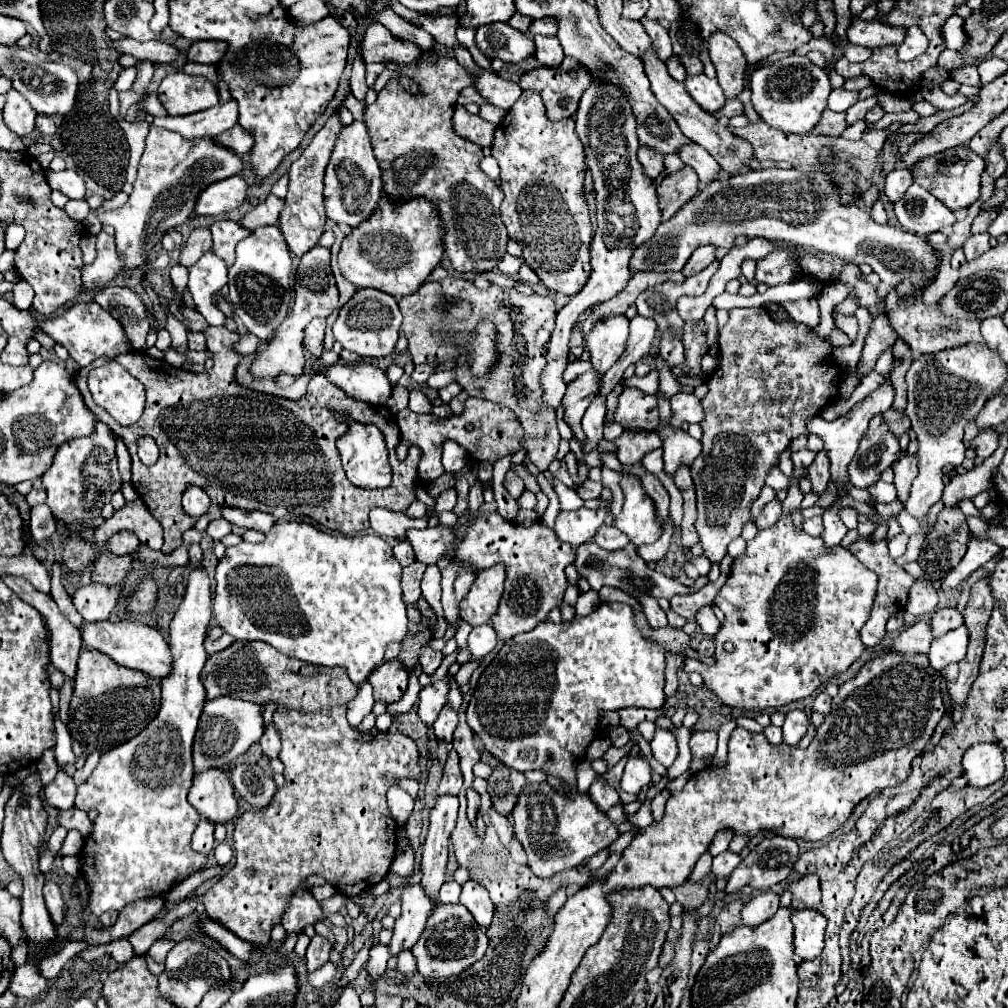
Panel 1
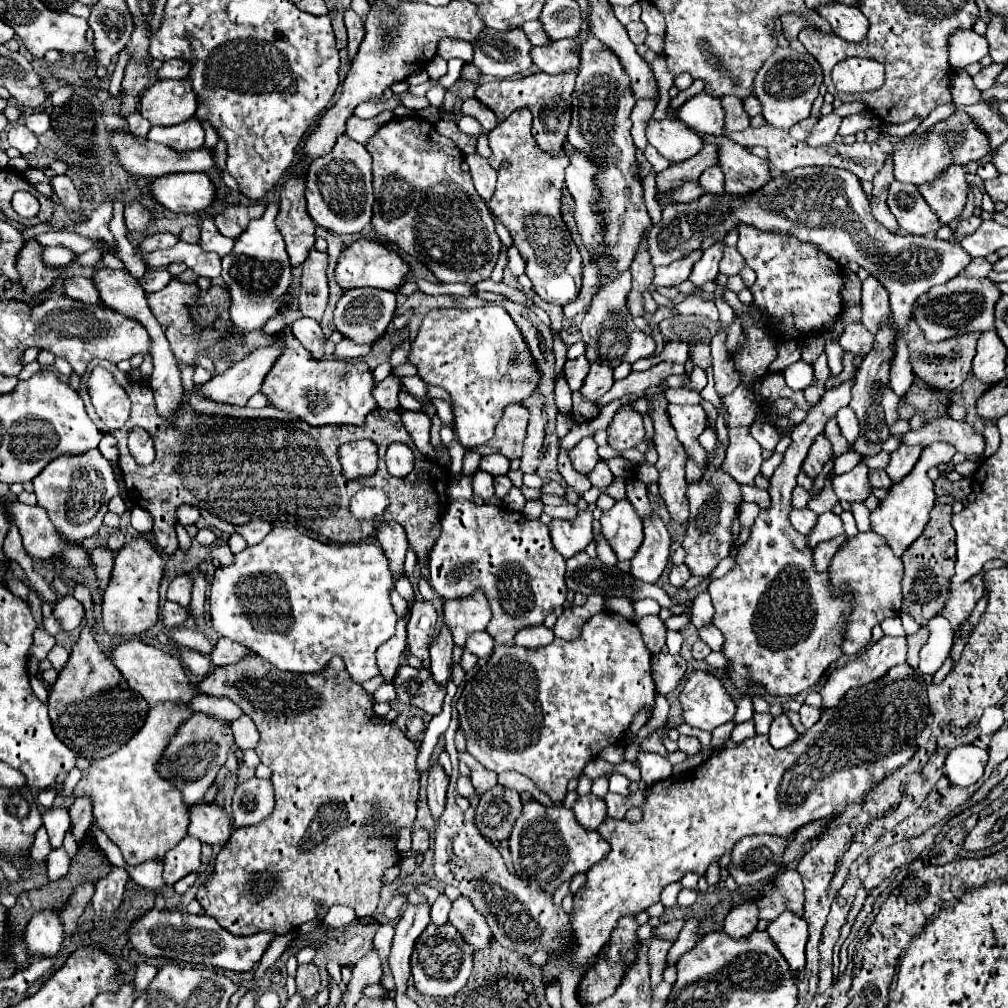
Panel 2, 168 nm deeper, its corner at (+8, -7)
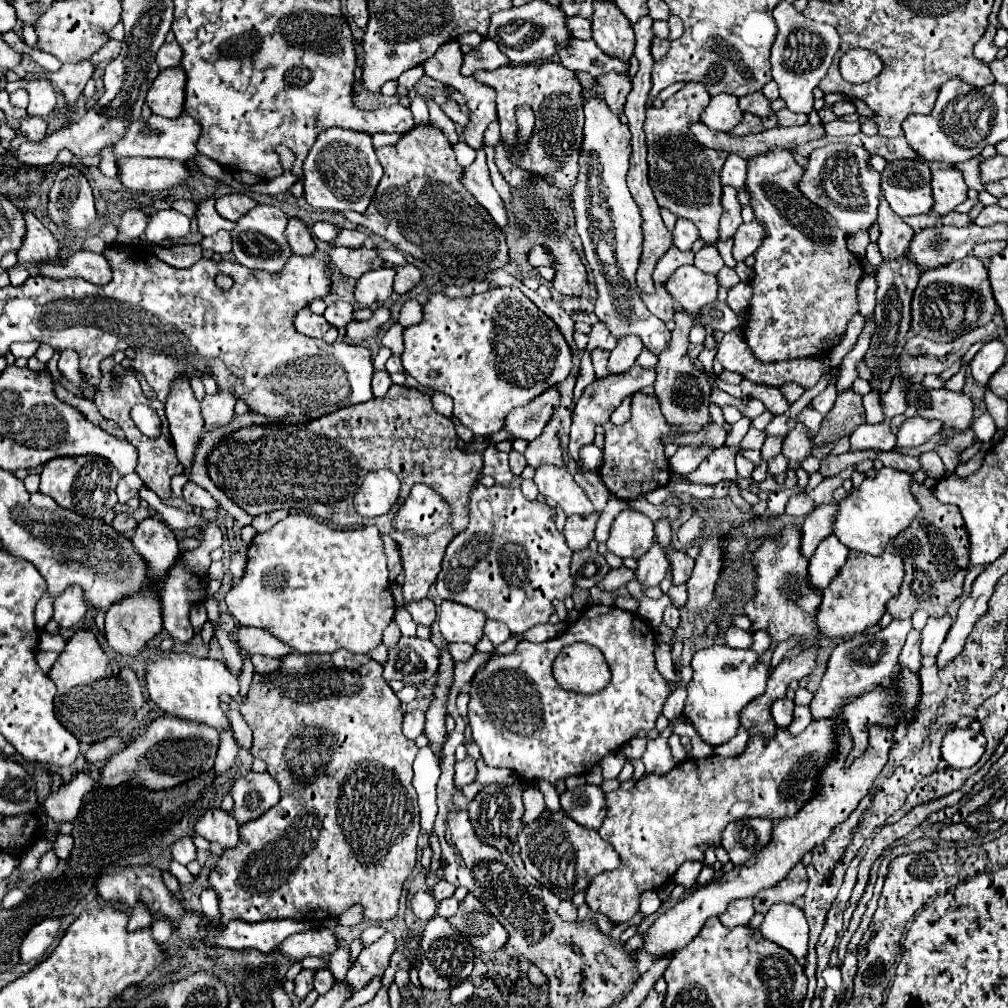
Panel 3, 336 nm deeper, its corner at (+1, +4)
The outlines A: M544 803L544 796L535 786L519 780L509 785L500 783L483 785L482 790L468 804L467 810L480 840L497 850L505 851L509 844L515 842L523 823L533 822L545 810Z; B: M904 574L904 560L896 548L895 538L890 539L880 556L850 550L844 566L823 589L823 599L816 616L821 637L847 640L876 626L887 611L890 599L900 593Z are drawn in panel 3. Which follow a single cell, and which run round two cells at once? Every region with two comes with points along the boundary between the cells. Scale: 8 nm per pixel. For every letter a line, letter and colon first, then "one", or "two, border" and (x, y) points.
A: two, border (528, 783), (522, 795), (524, 813), (521, 819), (523, 822)
B: one

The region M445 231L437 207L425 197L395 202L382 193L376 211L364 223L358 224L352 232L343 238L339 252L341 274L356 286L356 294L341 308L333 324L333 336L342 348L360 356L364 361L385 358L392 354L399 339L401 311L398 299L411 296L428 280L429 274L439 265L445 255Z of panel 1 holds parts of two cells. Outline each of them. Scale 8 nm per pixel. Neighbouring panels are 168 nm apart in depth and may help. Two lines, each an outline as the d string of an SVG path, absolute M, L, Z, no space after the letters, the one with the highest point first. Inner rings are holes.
M382 193L376 211L364 223L358 224L352 232L343 238L339 252L341 274L359 288L375 288L393 296L396 300L411 296L428 280L429 274L439 265L445 255L445 231L437 207L425 197L395 202Z
M359 288L341 308L332 332L335 341L339 342L343 349L359 355L364 361L373 361L392 354L401 333L400 324L402 315L396 298L380 292L379 289Z

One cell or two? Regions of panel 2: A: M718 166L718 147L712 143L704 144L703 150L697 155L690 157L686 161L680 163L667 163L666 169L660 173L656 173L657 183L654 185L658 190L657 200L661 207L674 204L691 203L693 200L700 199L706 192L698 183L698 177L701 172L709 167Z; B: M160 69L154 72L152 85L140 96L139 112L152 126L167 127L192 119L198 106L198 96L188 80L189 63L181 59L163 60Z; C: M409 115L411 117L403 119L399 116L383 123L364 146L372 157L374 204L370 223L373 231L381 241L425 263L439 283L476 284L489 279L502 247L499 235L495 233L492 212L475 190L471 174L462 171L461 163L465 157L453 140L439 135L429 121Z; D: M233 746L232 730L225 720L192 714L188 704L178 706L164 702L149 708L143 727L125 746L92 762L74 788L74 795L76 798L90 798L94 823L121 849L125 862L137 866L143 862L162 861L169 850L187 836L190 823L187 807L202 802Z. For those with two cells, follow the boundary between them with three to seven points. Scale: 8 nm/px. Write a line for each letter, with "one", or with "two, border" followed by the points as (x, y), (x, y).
A: two, border (697, 180), (684, 181), (675, 188), (658, 193)
B: two, border (187, 78), (171, 78), (155, 79)
C: one
D: two, border (192, 716), (168, 737), (165, 747), (155, 761), (156, 772), (177, 789), (188, 805)

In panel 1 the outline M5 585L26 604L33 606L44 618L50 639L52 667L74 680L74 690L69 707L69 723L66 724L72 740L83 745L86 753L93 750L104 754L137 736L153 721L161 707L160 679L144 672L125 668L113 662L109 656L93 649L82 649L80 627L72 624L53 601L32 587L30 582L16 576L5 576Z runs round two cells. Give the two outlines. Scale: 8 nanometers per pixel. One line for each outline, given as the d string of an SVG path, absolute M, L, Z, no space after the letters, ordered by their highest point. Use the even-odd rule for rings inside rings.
M5 576L5 585L13 590L14 594L21 598L26 604L33 606L39 614L44 618L46 628L48 630L48 638L50 639L50 655L52 667L55 667L59 672L64 674L64 678L74 680L77 675L78 658L82 652L82 639L80 627L72 624L64 614L61 614L59 607L53 601L50 594L44 594L40 590L32 587L30 582L26 582L23 578L16 576Z
M82 649L78 658L77 675L69 707L69 723L66 724L72 740L83 745L86 753L93 750L104 754L137 736L153 721L161 707L162 688L160 679L154 679L144 672L125 668L113 662L109 656L93 649Z

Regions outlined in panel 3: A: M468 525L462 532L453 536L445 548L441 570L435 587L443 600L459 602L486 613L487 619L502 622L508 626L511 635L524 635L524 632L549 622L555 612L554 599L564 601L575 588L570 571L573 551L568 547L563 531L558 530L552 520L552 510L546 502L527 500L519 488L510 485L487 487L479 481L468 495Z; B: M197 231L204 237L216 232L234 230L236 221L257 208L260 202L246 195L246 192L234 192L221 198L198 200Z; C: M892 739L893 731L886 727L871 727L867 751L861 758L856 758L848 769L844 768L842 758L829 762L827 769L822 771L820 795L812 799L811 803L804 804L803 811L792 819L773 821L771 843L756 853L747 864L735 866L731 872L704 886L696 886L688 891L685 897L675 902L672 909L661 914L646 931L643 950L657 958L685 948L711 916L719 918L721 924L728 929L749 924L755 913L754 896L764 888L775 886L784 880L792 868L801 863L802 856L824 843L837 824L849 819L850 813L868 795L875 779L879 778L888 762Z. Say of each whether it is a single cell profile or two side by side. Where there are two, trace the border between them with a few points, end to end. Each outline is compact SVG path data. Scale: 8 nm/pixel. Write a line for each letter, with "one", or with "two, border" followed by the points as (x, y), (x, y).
A: one
B: two, border (215, 199), (215, 209), (226, 219), (235, 222)
C: two, border (752, 899), (750, 897), (734, 899), (727, 906), (726, 910), (717, 917)

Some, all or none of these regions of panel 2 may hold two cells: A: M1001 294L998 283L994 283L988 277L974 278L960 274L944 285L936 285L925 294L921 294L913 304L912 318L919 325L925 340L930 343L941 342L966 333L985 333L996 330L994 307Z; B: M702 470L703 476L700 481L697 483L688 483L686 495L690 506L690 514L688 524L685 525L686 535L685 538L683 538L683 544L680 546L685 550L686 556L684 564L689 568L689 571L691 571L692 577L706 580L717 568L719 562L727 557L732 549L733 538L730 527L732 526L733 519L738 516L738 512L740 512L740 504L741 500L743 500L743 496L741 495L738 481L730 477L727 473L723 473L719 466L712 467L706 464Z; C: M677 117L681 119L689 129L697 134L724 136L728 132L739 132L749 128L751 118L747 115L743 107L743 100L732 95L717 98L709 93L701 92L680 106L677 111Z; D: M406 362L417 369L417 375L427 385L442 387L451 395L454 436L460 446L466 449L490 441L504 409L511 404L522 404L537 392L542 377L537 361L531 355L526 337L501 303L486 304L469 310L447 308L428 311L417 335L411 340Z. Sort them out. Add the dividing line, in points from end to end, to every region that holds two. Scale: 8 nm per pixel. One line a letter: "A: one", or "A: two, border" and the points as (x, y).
A: one
B: one
C: two, border (720, 98), (720, 104), (724, 111), (723, 130), (725, 132)
D: one

